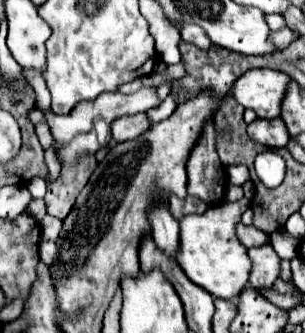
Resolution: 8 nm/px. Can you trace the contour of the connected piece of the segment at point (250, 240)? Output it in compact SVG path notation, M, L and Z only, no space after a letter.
M238 223L238 239L250 249L250 247L260 247L260 245L266 245L270 239L264 231L256 229L256 227L246 227L242 223Z

